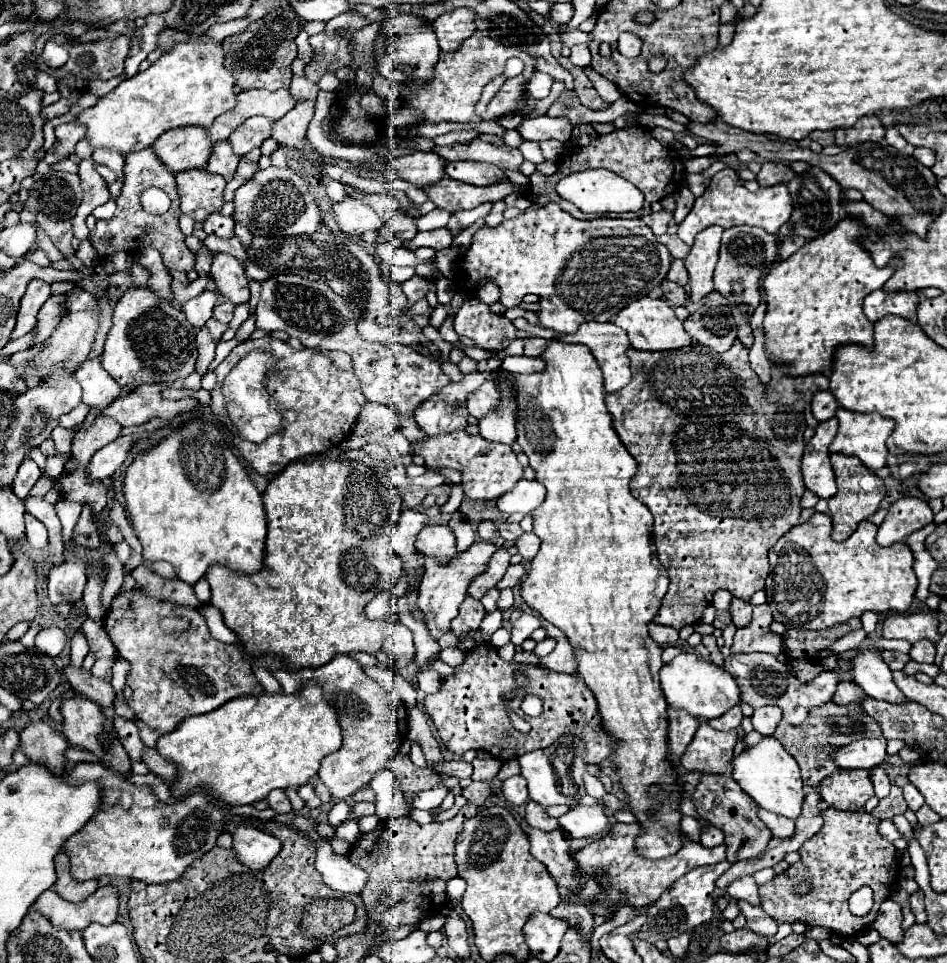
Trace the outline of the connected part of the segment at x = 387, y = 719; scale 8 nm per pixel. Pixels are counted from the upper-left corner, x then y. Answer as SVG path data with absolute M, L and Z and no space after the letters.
M337 655L329 663L315 669L279 669L273 671L273 677L281 683L285 693L295 693L305 685L305 681L315 681L323 689L327 703L333 705L339 719L343 745L339 751L321 761L317 779L329 789L335 799L347 799L355 795L365 783L373 779L377 771L387 767L389 759L399 753L399 747L407 735L407 711L403 701L391 693L385 693L381 685L365 675L363 667L349 655Z

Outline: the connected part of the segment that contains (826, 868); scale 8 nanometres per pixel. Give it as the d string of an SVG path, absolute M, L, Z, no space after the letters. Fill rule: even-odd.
M833 807L821 811L825 823L817 835L813 835L805 845L799 849L801 859L785 869L783 873L775 875L769 883L759 887L761 907L767 915L771 915L777 923L805 923L807 927L827 927L837 935L855 937L867 925L871 925L877 917L879 905L891 897L891 891L897 885L899 865L895 863L895 845L883 839L877 831L879 819L871 817L869 813L857 811L847 813ZM799 881L809 881L813 891L799 897L793 895L791 889ZM869 885L873 889L875 905L871 913L865 917L855 917L849 913L847 899L859 887Z

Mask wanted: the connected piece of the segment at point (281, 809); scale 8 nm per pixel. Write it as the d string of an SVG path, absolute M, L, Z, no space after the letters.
M281 789L271 791L269 797L267 797L267 801L269 801L269 807L271 807L275 813L289 813L289 811L291 811L291 803L289 803L285 791L281 791Z

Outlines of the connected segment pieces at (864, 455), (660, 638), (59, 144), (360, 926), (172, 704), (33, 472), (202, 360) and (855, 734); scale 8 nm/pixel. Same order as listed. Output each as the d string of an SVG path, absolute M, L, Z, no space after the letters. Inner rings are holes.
M837 409L839 431L829 445L829 453L855 455L871 471L885 467L887 459L887 437L893 433L895 421L881 417L879 413L853 413L847 409Z
M651 623L649 629L651 629L651 637L653 637L661 647L675 645L675 643L679 641L679 633L677 633L673 627L665 627L665 625Z
M67 123L67 125L59 125L55 127L55 147L51 149L51 155L45 157L43 161L47 165L55 165L59 163L61 159L67 159L73 151L75 151L75 145L85 137L85 127L83 125L77 125L77 123Z
M348 895L346 899L352 901L356 907L356 921L337 930L333 935L327 937L327 939L323 939L323 941L327 941L327 943L334 944L335 941L341 937L361 933L367 926L366 910L361 896Z
M131 589L113 599L103 623L117 655L131 663L127 685L133 689L133 695L129 707L137 719L147 723L159 735L173 731L185 717L209 713L229 699L263 693L243 649L213 639L205 617L197 609L155 601L139 589ZM163 617L187 617L191 627L183 633L167 635L159 627Z
M29 457L21 463L17 475L15 475L15 481L13 481L13 493L19 497L19 499L25 499L31 491L31 487L37 483L37 479L41 477L41 469L37 467L37 463L33 463Z
M203 327L199 333L197 333L197 351L199 351L199 359L197 359L197 373L205 375L207 373L207 367L209 363L213 361L215 357L215 341L209 337L209 329Z
M833 701L819 705L817 709L809 711L809 717L801 725L789 725L785 721L779 723L775 737L783 743L783 747L797 759L801 767L801 777L805 785L817 785L823 777L821 773L833 773L839 771L837 763L829 761L829 753L833 749L845 747L855 739L861 737L881 737L881 727L877 721L873 721L867 713L863 713L859 703L849 703L849 705L837 705Z

